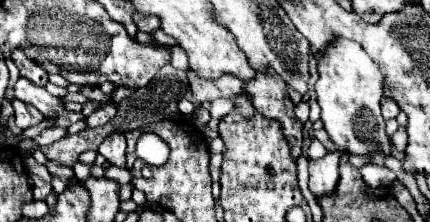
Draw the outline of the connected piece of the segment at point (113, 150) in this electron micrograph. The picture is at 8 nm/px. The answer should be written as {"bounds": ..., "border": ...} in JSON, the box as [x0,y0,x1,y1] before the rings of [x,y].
{"bounds":[99,134,127,168],"border":[[[113,134],[105,138],[105,142],[99,146],[99,154],[113,166],[127,168],[125,164],[125,136],[123,134]]]}

